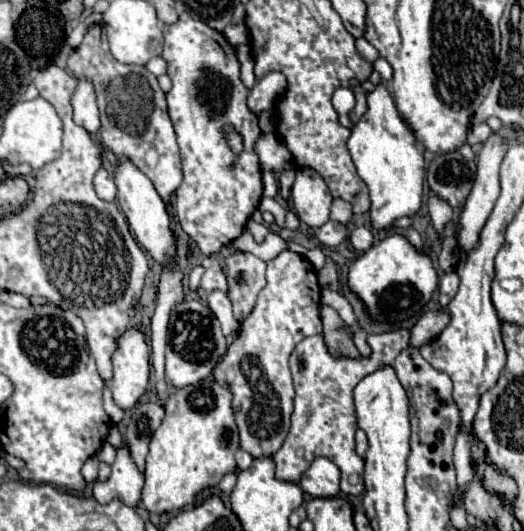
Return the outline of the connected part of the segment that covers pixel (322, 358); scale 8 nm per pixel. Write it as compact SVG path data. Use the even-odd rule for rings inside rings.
M394 329L378 335L370 335L366 343L372 349L370 357L334 357L322 335L302 339L292 355L290 355L290 371L294 379L294 411L292 411L292 425L290 431L274 455L276 461L276 475L282 481L298 481L302 471L316 459L328 457L342 473L346 481L346 489L340 489L344 495L360 495L364 493L364 461L354 451L354 433L356 433L356 419L354 419L354 403L352 403L352 389L362 375L374 371L374 367L382 367L382 363L394 363L394 355L410 345L410 329ZM354 477L358 479L356 483Z

